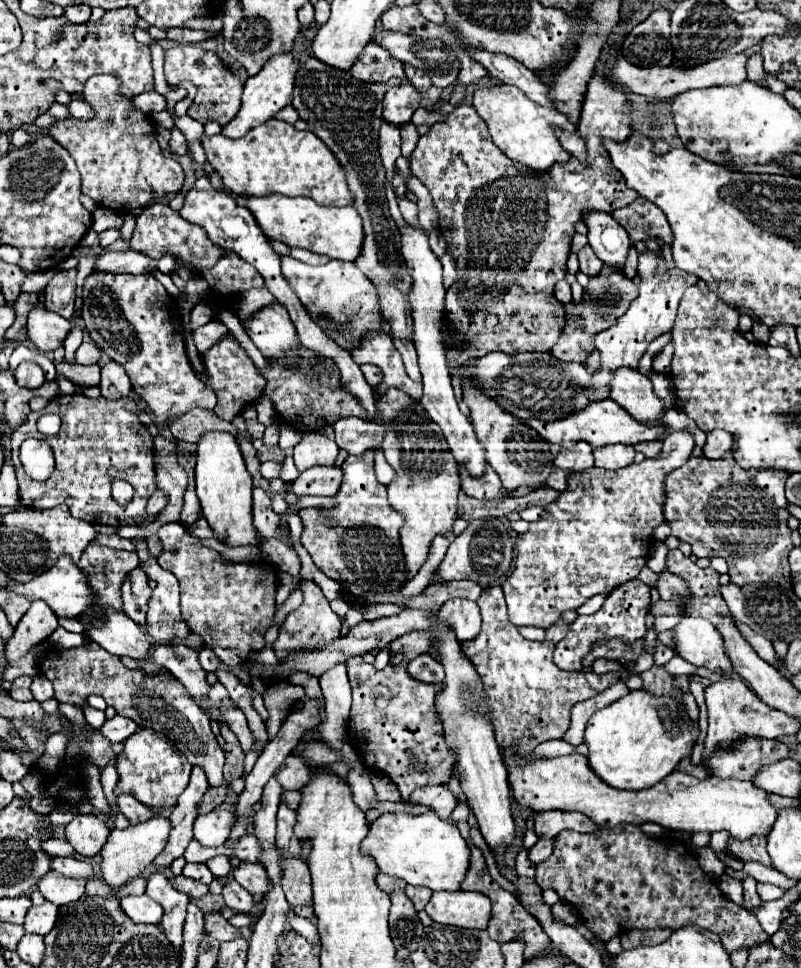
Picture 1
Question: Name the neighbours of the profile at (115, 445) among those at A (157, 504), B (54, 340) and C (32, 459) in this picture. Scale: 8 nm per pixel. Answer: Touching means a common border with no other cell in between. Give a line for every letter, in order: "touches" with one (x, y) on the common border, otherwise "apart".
A: touches (147, 503)
B: apart
C: touches (22, 465)

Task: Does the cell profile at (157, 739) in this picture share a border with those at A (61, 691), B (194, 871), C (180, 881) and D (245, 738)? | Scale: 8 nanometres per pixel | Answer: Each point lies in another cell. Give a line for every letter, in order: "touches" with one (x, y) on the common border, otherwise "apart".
A: touches (170, 740)
B: apart
C: apart
D: apart

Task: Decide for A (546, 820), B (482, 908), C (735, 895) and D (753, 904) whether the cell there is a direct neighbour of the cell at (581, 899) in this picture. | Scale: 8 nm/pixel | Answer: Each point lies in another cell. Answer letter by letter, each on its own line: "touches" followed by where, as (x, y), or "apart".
A: touches (576, 831)
B: apart
C: touches (724, 895)
D: touches (747, 909)

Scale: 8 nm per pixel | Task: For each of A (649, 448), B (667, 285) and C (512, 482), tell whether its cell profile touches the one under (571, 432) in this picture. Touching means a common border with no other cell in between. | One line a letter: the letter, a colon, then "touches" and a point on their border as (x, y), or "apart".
A: touches (645, 441)
B: touches (599, 401)
C: touches (535, 432)

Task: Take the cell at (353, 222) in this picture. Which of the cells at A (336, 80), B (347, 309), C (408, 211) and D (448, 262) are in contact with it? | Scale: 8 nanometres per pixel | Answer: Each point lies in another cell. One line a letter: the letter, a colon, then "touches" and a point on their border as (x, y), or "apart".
A: touches (362, 228)
B: touches (342, 259)
C: apart
D: apart

